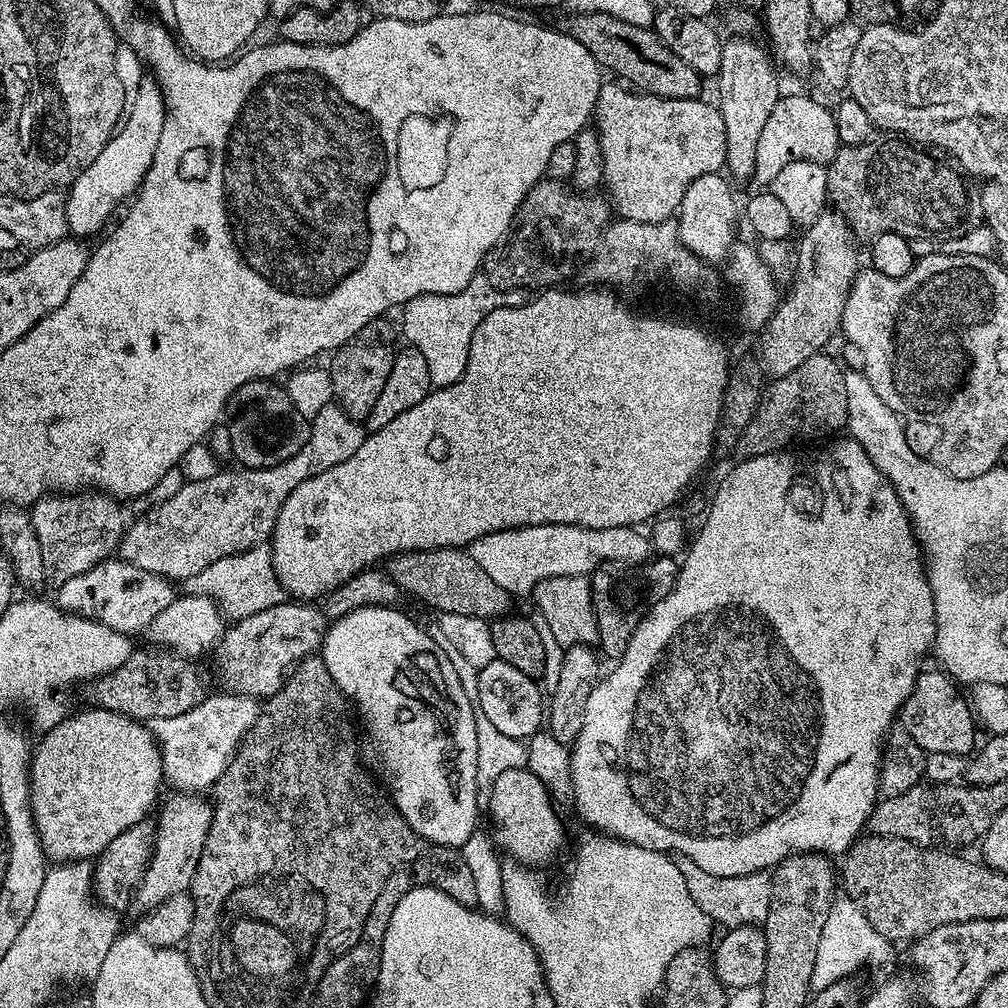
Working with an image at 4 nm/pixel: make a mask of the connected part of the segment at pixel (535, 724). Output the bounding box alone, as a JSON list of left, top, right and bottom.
[478,659,546,741]

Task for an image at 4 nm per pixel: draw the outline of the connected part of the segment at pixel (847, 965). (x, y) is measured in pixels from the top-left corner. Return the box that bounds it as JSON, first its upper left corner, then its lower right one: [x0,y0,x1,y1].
[811,894,895,991]

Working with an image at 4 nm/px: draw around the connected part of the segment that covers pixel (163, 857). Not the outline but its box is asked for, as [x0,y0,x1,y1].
[134,791,212,910]

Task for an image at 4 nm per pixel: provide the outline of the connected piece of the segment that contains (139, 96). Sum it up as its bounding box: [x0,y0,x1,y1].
[70,46,164,238]

